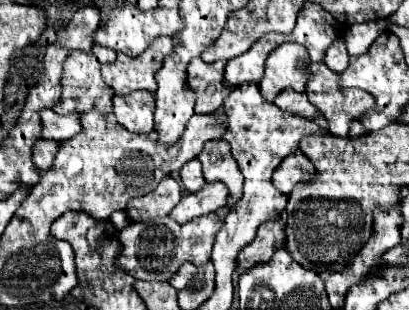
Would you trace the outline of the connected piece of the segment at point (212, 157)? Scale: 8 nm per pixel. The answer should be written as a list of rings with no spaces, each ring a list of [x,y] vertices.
[[[221,139],[207,141],[197,159],[203,163],[203,175],[207,183],[221,181],[227,185],[229,189],[227,209],[235,209],[243,191],[243,175],[239,173],[239,167],[235,165],[231,149],[225,145],[225,141]]]

